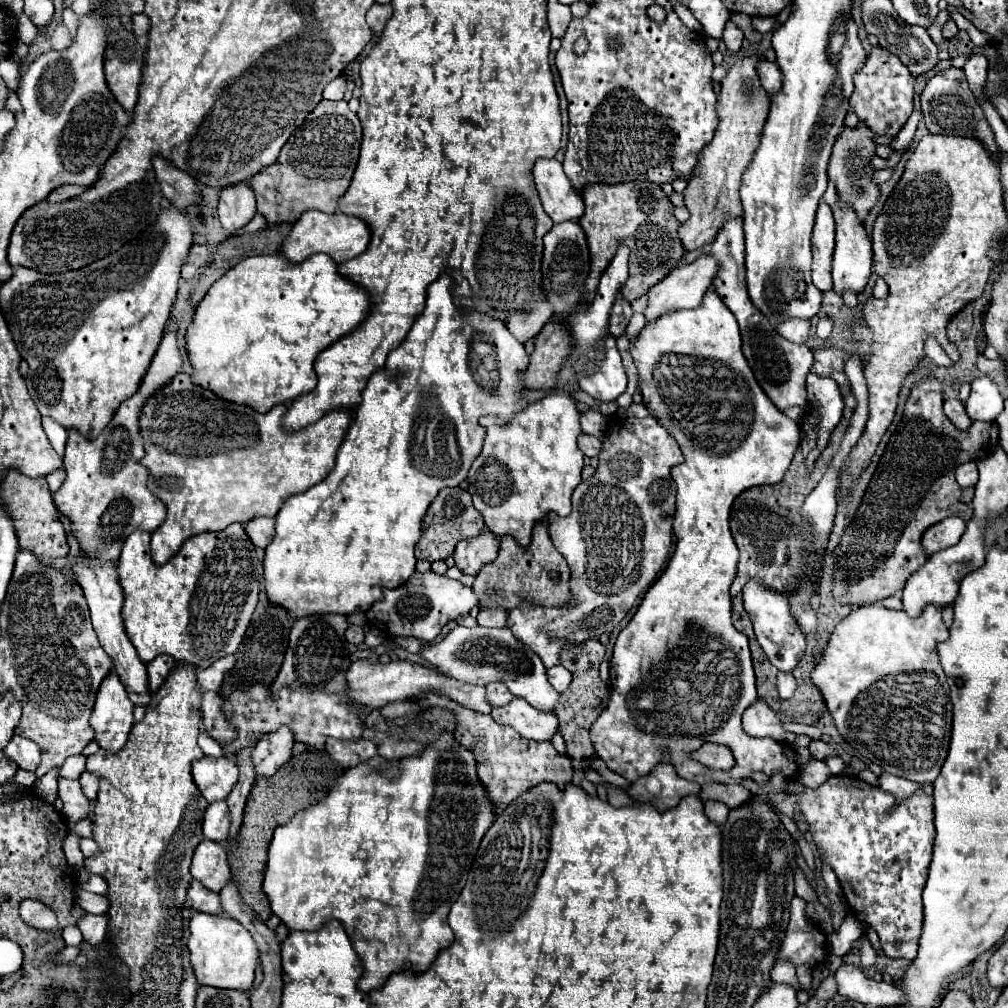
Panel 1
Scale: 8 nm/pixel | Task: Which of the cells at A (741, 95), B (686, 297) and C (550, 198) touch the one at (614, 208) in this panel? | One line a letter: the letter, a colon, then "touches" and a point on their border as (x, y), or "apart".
A: touches (680, 239)
B: touches (664, 277)
C: touches (583, 205)

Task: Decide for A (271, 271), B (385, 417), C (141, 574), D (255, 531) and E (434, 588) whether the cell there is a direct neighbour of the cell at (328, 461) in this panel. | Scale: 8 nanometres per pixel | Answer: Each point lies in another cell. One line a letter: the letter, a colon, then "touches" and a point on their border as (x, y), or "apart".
A: touches (231, 400)
B: touches (326, 475)
C: touches (184, 543)
D: touches (260, 516)
E: apart

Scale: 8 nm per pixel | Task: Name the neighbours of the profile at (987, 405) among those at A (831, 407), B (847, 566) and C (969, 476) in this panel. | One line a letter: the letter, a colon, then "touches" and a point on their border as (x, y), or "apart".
A: apart
B: touches (983, 420)
C: apart

